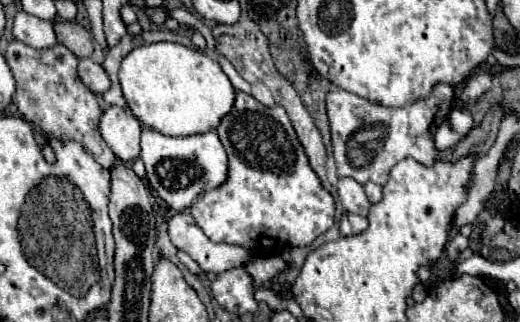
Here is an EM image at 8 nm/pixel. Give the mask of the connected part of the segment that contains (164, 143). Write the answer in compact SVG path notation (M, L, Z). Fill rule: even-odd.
M144 129L140 145L140 157L146 165L146 177L150 181L150 187L158 191L158 195L176 211L188 209L202 193L226 181L228 159L216 131L188 137L168 137L158 131Z

